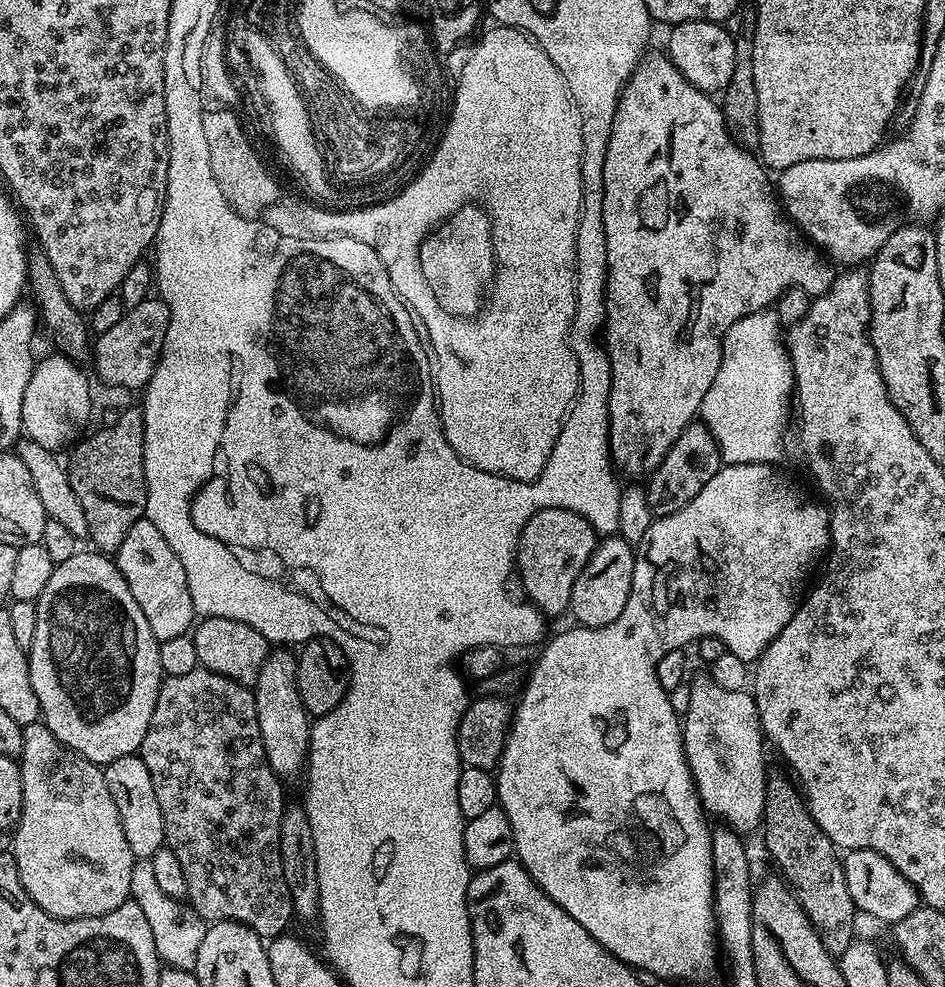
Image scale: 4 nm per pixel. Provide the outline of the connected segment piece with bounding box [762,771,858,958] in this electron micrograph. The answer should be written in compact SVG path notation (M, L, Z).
M773 771L768 777L762 821L764 844L768 847L769 858L776 863L775 871L796 895L822 946L826 946L831 956L839 958L857 935L858 917L856 903L854 898L850 898L850 890L846 887L842 856L830 838L822 834L818 822L814 822L808 802L795 779L781 772Z

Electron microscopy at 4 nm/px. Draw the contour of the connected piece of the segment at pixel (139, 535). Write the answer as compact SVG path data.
M146 518L134 522L126 538L122 538L122 546L114 554L114 559L126 586L130 586L130 594L134 594L134 602L138 602L142 614L146 614L146 622L154 638L162 641L189 635L196 611L190 598L190 586L186 582L186 570L182 570L178 554L170 550L170 542L162 538L158 526Z

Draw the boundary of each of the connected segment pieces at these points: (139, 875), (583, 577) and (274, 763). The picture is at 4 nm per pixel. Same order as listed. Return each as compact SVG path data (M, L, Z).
M138 862L130 874L131 899L142 906L142 914L150 922L150 931L154 934L156 952L161 961L170 968L195 969L198 958L198 946L202 946L202 935L196 932L198 917L187 903L170 898L170 894L162 894L158 882L154 882L154 870L151 863Z
M617 534L603 537L597 543L594 554L574 582L571 591L569 613L581 627L601 628L621 616L630 594L630 586L633 585L635 565L635 549L622 536Z
M280 646L269 651L262 670L254 685L256 709L258 710L258 730L262 730L262 746L266 750L268 765L281 778L296 776L305 771L308 758L308 739L312 733L308 711L302 706L298 694L298 670L296 652Z

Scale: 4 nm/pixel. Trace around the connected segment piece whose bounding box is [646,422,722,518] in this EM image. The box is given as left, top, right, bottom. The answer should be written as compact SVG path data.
M703 422L688 424L678 442L670 446L666 458L647 477L646 491L653 517L669 516L682 510L682 506L686 506L686 502L690 502L690 498L694 498L694 494L698 494L721 467L720 446L712 431Z

